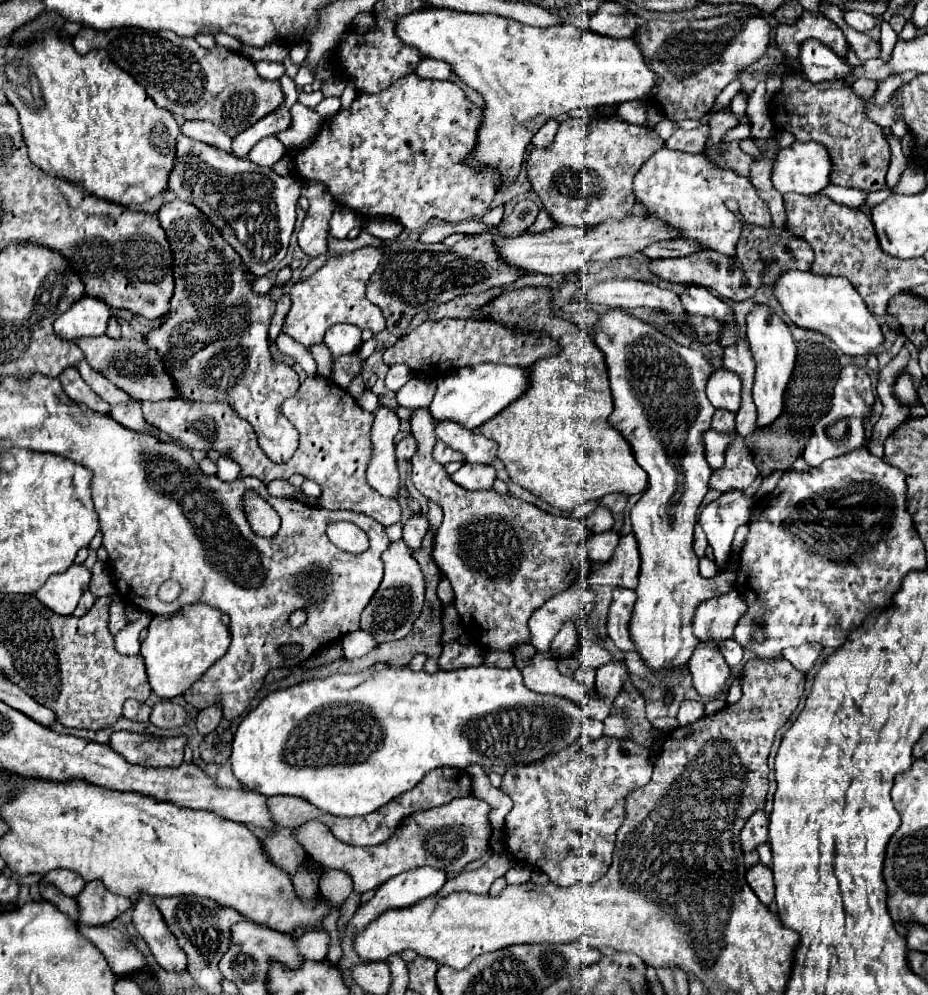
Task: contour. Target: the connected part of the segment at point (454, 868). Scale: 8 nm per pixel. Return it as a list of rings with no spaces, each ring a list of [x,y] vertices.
[[[460,797],[442,805],[440,809],[428,809],[424,813],[412,815],[404,825],[384,843],[374,847],[352,847],[338,841],[330,829],[320,821],[310,821],[296,831],[296,837],[304,845],[304,849],[316,859],[324,869],[340,869],[348,873],[354,881],[356,893],[366,893],[388,881],[390,877],[410,871],[416,867],[436,867],[444,873],[460,873],[470,861],[480,859],[488,851],[492,825],[488,819],[490,807],[472,797]]]

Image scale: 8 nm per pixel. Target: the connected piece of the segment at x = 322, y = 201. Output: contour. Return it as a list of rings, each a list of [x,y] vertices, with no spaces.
[[[318,181],[304,183],[302,195],[310,201],[310,207],[298,233],[298,245],[313,259],[328,253],[329,220],[336,208],[336,202]]]

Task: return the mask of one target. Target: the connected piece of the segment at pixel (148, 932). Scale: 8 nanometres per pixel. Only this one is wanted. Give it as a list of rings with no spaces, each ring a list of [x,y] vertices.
[[[140,895],[132,907],[132,923],[140,937],[148,943],[156,963],[174,975],[186,973],[186,957],[176,937],[164,923],[162,913],[150,895]]]

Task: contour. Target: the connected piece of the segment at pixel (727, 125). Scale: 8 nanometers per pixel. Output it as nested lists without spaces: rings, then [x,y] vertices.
[[[716,111],[716,115],[710,117],[710,137],[708,137],[708,147],[718,147],[722,143],[722,135],[736,127],[738,121],[734,117],[734,113],[730,111]]]

